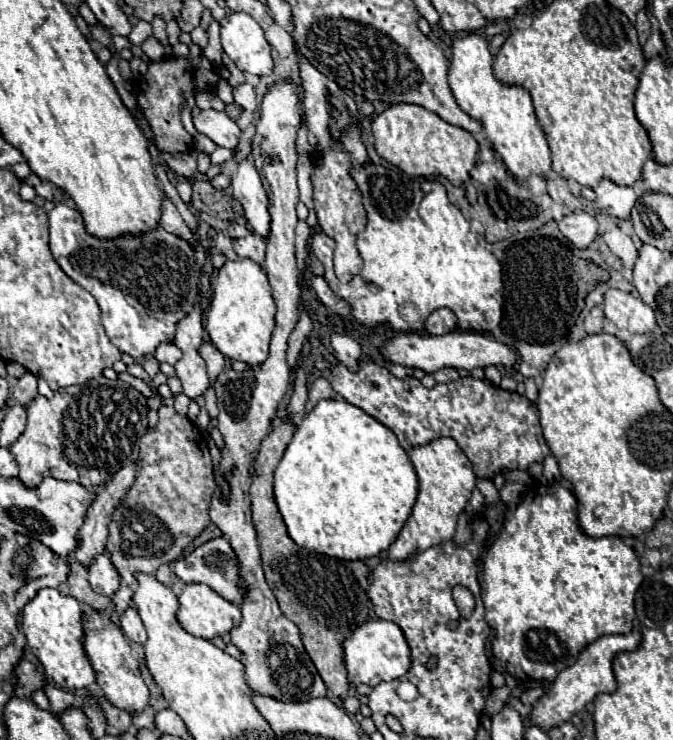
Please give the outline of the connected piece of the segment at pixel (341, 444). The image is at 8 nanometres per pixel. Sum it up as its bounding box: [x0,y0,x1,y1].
[274,400,418,560]

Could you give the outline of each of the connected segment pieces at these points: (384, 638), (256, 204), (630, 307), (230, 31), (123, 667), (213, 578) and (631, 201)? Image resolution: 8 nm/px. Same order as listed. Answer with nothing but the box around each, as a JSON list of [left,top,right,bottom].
[[344,620,410,686],[232,158,270,238],[603,290,656,334],[220,12,272,76],[82,610,148,712],[174,538,244,604],[596,180,636,218]]

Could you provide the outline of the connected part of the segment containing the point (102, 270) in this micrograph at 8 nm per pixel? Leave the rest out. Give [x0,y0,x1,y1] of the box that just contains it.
[48,204,198,358]

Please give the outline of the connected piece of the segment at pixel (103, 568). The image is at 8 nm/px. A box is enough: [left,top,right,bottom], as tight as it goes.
[88,554,120,598]

